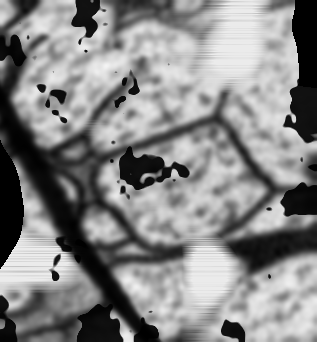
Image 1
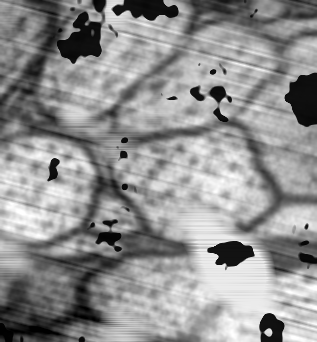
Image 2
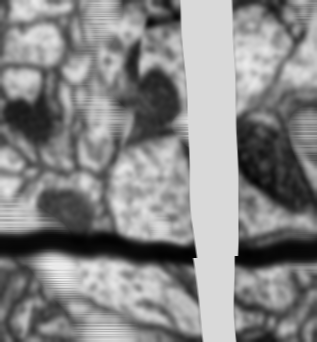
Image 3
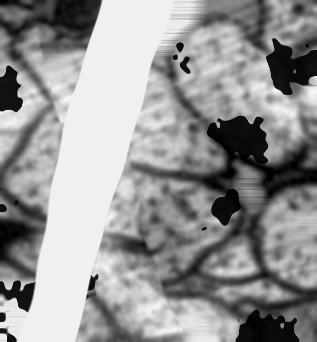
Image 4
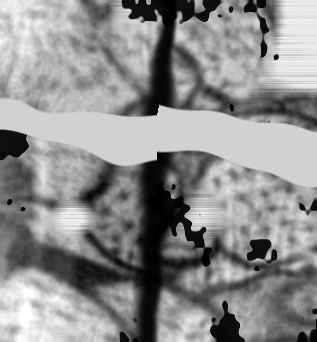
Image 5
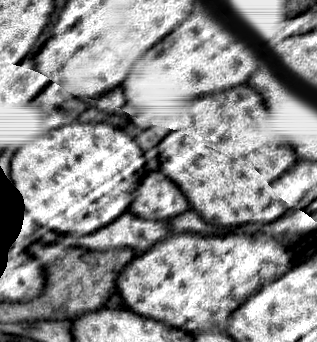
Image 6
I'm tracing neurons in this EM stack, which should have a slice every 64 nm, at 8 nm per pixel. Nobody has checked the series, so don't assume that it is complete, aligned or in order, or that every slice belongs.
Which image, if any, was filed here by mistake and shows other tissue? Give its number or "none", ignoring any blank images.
3

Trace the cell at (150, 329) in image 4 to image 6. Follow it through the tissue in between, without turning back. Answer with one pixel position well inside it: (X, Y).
(199, 283)

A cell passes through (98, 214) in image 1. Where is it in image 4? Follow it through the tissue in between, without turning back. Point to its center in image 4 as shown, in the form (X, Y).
(230, 261)

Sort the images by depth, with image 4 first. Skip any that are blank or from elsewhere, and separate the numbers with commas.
4, 2, 5, 6, 1

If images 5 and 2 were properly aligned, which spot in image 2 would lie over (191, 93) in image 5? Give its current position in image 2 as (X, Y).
(113, 121)

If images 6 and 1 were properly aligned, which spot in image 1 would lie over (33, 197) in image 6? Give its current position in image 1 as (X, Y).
(31, 207)

